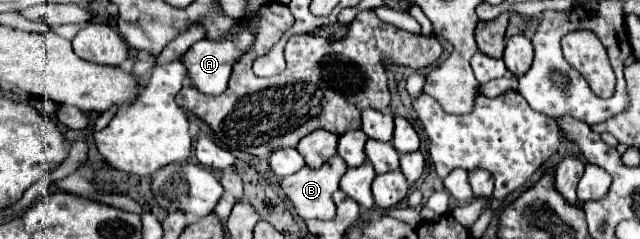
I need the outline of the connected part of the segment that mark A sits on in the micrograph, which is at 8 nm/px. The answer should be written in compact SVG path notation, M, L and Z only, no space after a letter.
M242 30L238 38L232 38L228 32L220 42L200 40L192 44L180 60L188 70L192 86L202 94L216 96L226 90L236 54L242 54L250 44L252 34L248 34L248 30Z

